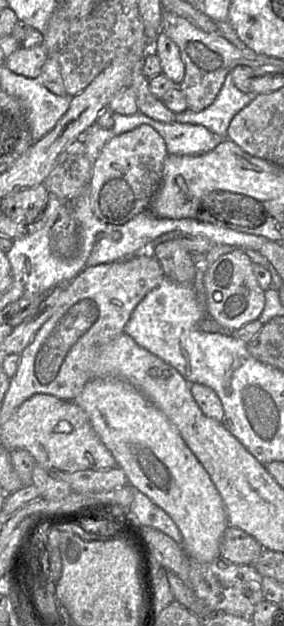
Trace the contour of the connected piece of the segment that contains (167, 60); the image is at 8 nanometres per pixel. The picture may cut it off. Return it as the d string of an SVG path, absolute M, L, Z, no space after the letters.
M160 31L152 44L152 50L159 57L161 74L179 86L184 78L184 64L178 46L163 31Z

